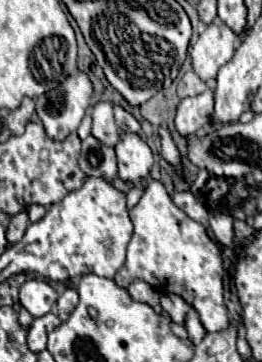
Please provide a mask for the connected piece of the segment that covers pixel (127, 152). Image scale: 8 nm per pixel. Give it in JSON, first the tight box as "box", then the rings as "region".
{"box":[116,133,152,187],"region":[[[134,133],[122,135],[120,143],[116,145],[116,157],[118,157],[118,171],[122,181],[130,181],[136,187],[144,183],[152,169],[152,151],[144,143],[142,137]]]}

